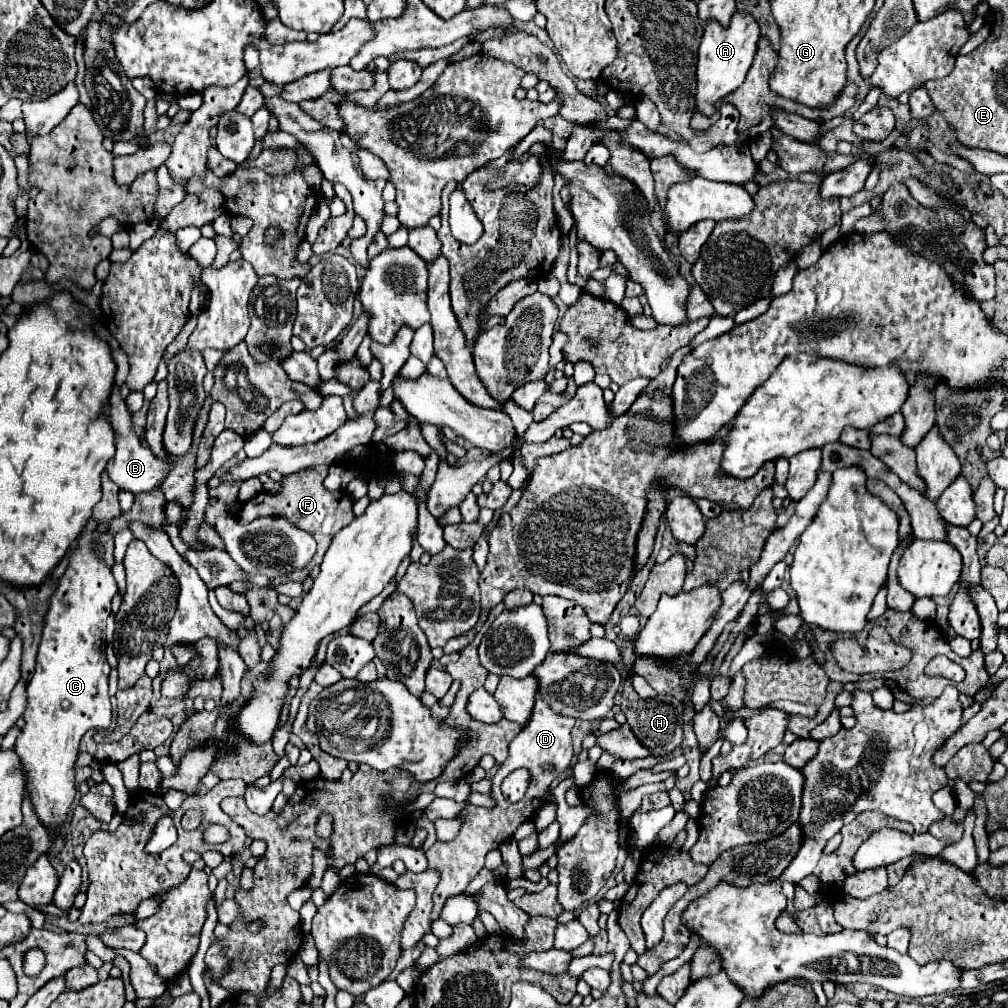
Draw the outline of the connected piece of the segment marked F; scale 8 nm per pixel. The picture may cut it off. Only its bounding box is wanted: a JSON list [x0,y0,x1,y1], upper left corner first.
[238,467,354,583]

